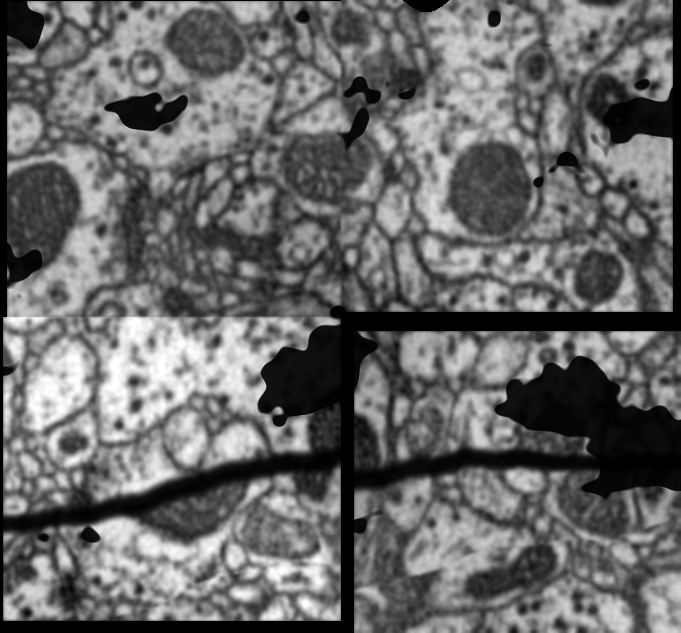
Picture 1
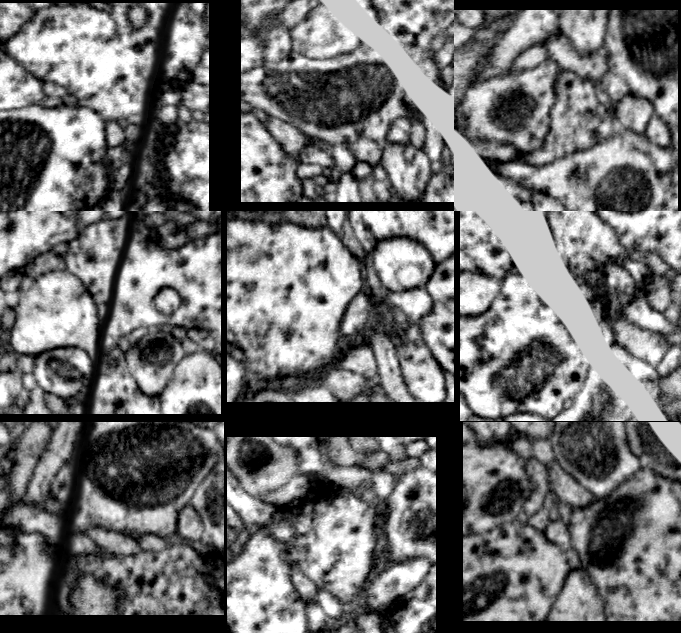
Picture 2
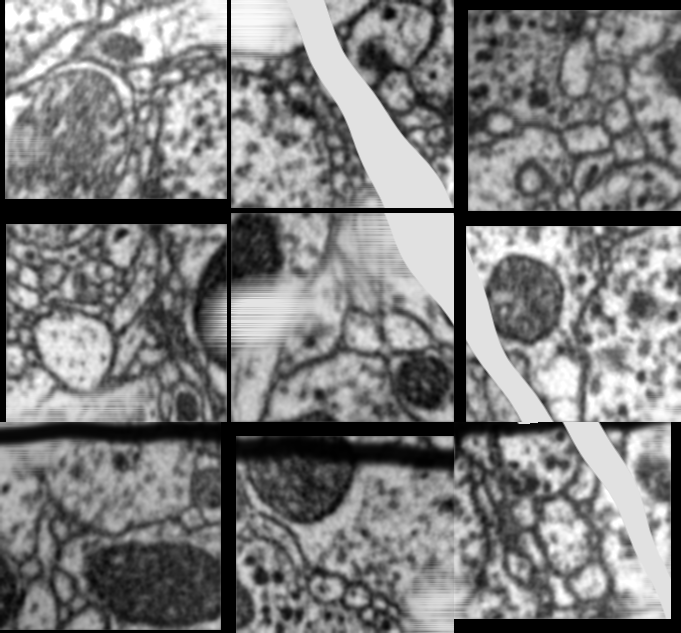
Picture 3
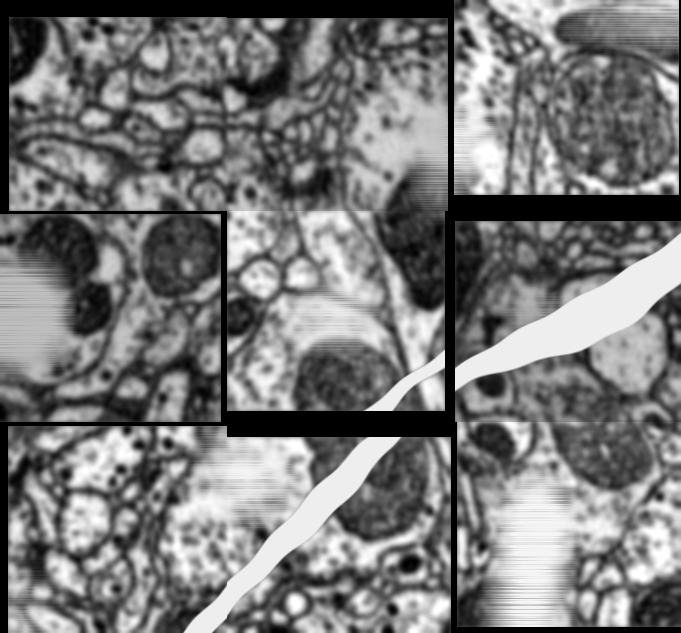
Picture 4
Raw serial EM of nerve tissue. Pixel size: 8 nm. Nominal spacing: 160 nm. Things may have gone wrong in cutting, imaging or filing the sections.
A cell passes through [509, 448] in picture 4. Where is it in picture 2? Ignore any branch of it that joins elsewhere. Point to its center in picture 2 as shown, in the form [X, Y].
[199, 399]

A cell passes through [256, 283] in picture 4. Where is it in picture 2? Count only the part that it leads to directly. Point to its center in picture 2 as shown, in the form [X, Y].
[401, 265]

